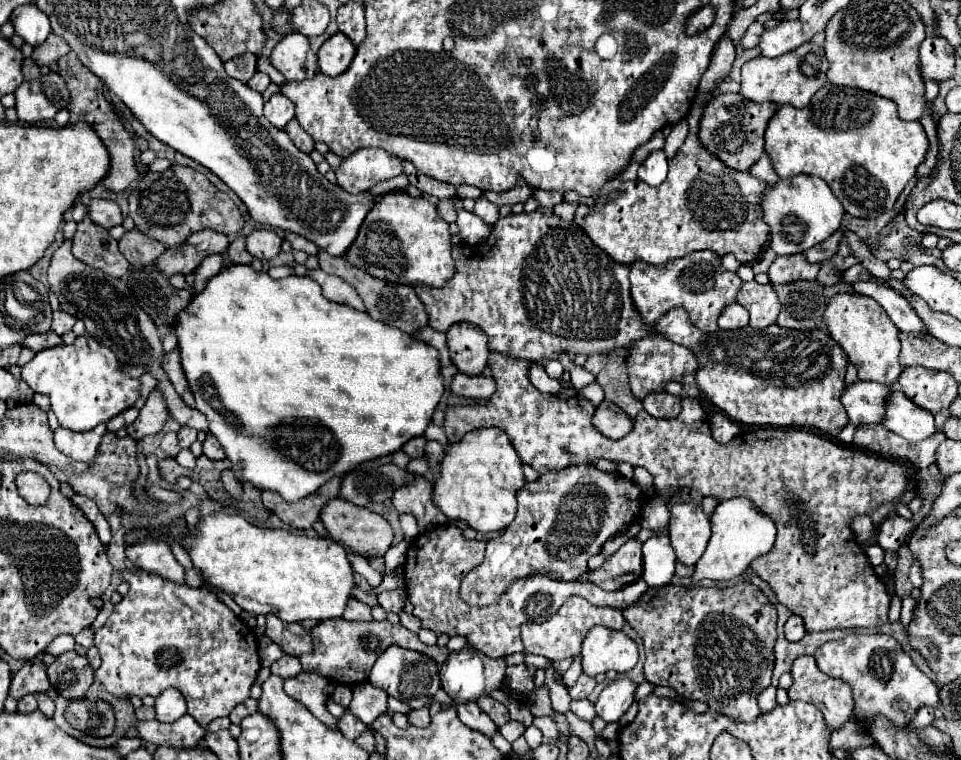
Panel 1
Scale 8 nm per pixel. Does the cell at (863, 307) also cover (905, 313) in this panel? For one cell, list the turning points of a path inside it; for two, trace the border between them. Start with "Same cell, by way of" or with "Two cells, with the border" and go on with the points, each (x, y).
Two cells, with the border (855, 292), (877, 301), (878, 305), (885, 309), (887, 316), (897, 326), (900, 333)

